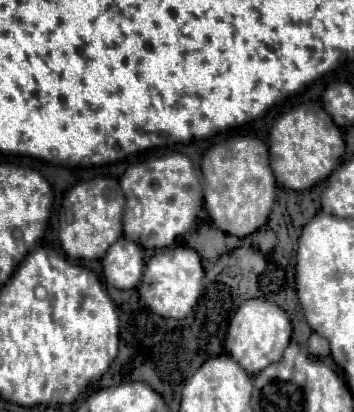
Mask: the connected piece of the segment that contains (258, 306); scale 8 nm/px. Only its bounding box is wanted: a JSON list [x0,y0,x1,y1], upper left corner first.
[225,298,291,374]

